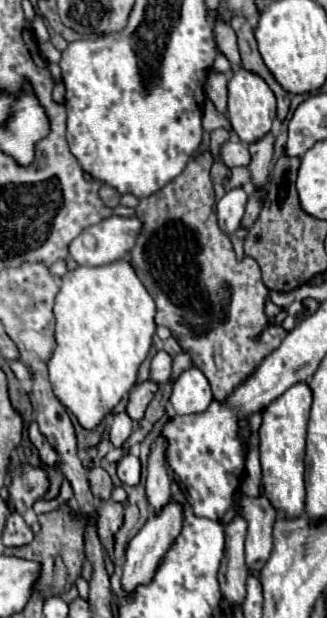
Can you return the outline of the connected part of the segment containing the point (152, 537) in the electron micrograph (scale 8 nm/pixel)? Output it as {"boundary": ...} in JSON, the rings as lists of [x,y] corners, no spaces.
{"boundary":[[[171,496],[171,500],[161,510],[157,510],[149,516],[145,526],[129,542],[127,564],[125,564],[125,572],[121,578],[123,586],[127,586],[127,590],[131,590],[131,586],[137,586],[139,582],[147,582],[147,578],[151,578],[151,574],[155,574],[155,566],[159,566],[159,558],[163,558],[163,550],[167,550],[167,546],[171,546],[171,542],[175,540],[175,534],[179,534],[179,522],[183,522],[183,512],[185,512],[183,504]]]}

